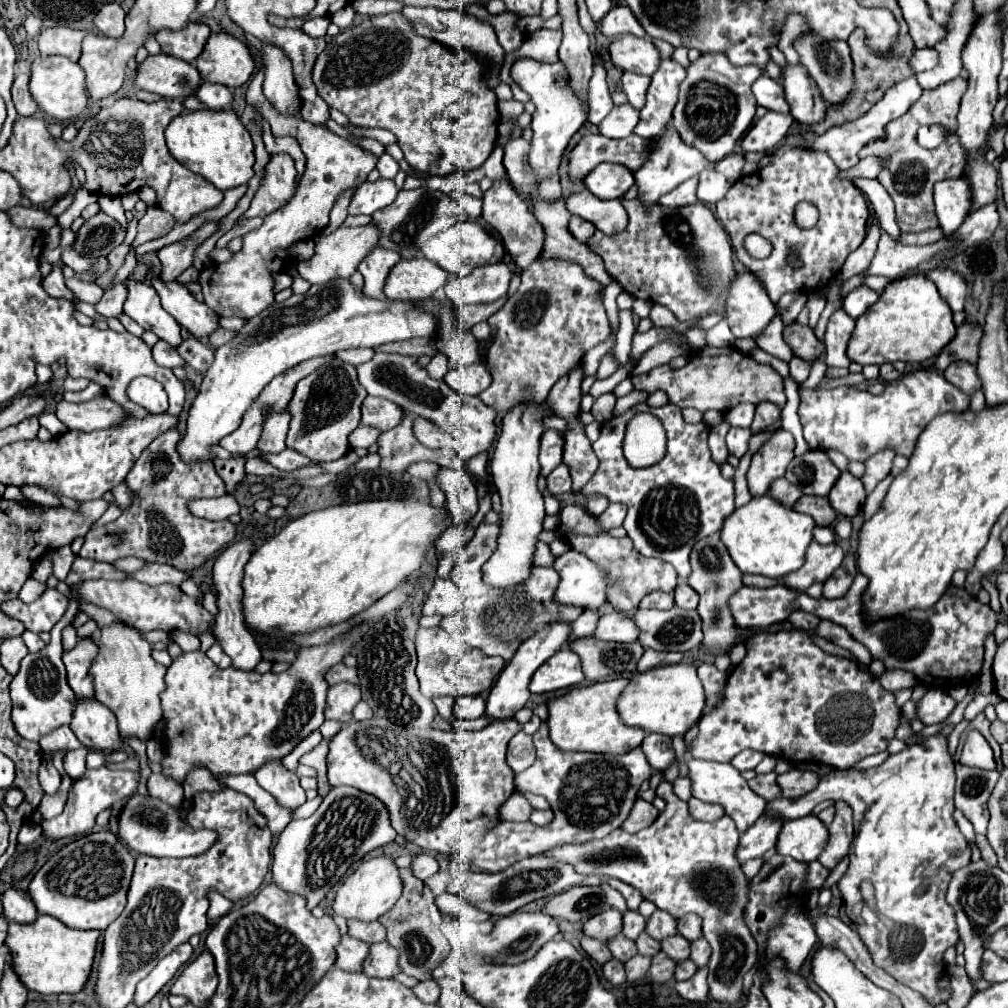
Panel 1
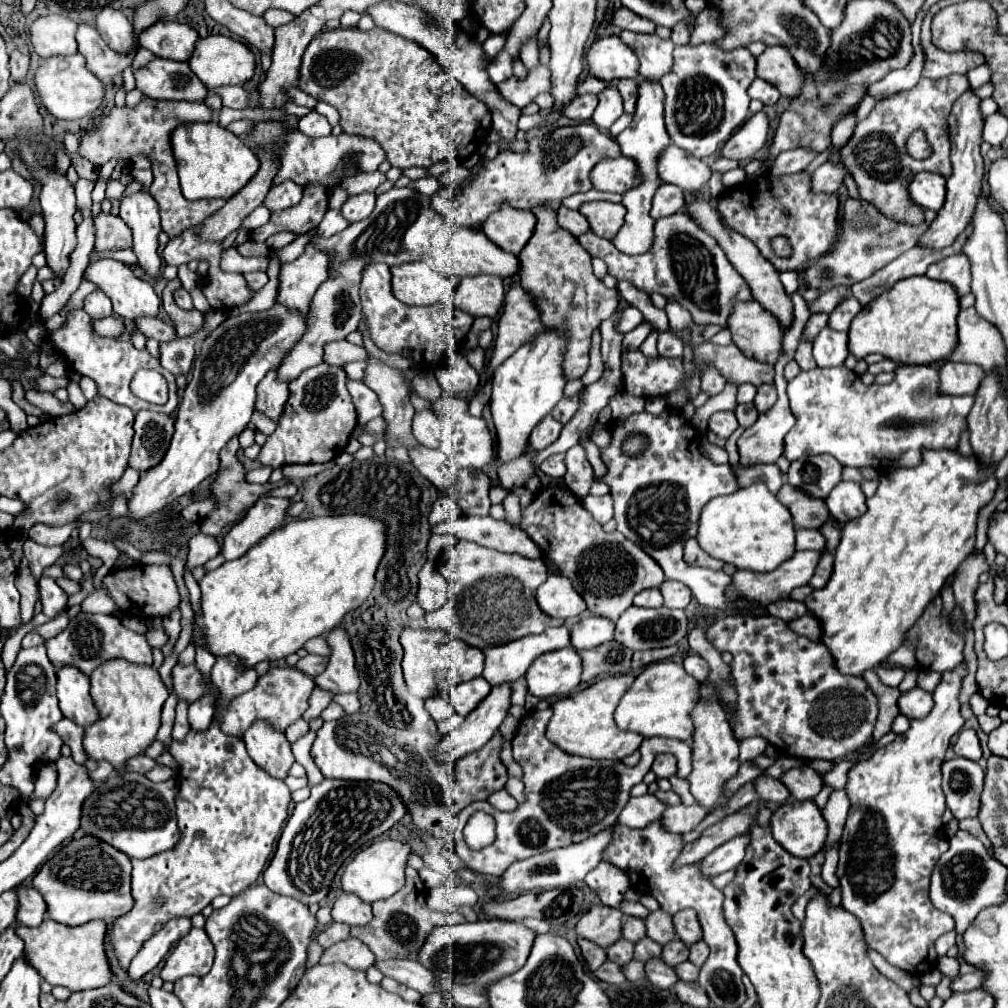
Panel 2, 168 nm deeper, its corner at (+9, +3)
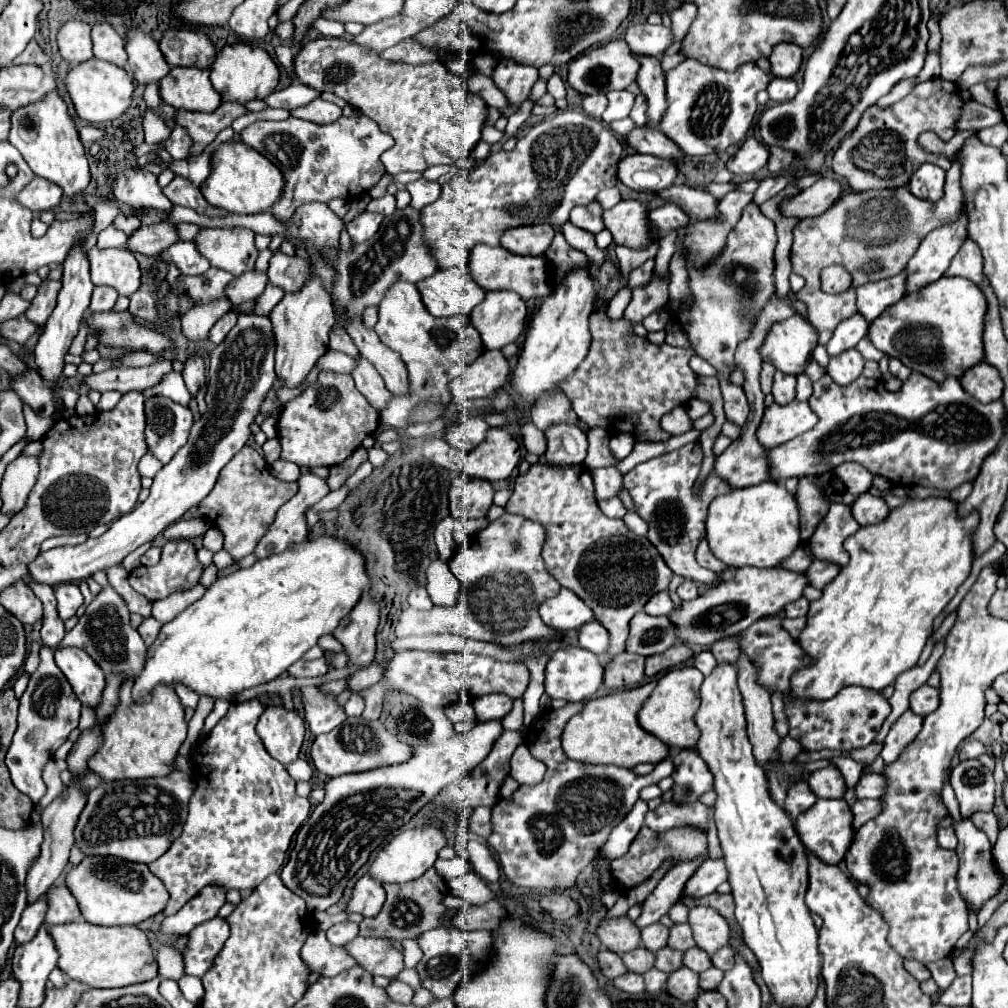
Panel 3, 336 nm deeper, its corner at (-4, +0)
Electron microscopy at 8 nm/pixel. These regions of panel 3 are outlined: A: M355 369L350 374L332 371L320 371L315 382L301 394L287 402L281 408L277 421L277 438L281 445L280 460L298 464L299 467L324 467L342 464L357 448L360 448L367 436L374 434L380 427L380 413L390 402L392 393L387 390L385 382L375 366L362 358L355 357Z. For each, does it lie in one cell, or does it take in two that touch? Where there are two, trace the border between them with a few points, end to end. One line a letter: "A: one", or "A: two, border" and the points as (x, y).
A: two, border (350, 374), (354, 386), (379, 413)

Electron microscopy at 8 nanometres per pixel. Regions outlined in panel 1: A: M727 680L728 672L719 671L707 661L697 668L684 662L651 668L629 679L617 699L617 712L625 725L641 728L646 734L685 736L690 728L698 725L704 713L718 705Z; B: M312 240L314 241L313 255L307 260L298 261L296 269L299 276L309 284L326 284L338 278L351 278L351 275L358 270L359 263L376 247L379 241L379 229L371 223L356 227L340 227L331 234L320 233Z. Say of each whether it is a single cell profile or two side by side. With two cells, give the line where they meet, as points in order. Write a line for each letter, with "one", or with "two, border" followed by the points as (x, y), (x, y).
A: two, border (696, 668), (696, 673), (705, 696), (704, 712)
B: one

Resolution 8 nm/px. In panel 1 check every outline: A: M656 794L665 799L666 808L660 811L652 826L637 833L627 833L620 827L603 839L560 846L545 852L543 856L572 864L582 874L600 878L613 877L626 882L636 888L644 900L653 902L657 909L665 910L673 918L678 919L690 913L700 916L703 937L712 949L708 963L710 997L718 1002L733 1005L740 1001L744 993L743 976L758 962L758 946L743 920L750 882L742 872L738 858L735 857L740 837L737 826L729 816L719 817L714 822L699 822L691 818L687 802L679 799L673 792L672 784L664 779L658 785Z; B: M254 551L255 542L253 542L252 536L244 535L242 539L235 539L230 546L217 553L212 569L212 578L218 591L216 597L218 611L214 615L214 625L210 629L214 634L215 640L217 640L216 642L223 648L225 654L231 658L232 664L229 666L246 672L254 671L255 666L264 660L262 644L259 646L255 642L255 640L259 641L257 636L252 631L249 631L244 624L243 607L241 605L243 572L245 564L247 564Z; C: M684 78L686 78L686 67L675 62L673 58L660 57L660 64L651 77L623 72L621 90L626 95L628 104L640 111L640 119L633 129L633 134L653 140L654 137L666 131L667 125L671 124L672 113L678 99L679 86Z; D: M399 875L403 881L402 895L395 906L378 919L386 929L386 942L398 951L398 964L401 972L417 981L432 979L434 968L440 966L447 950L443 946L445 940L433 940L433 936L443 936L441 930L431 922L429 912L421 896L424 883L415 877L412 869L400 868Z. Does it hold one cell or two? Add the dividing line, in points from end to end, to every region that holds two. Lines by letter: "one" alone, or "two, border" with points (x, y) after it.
A: one
B: one
C: two, border (650, 77), (645, 101), (640, 111)
D: one

